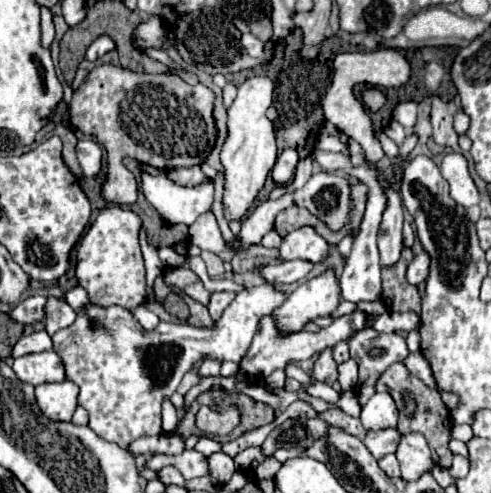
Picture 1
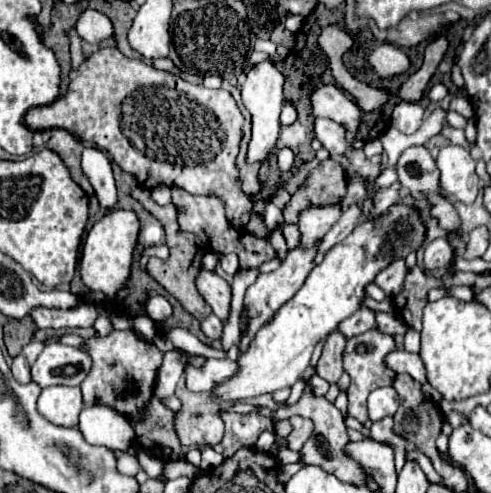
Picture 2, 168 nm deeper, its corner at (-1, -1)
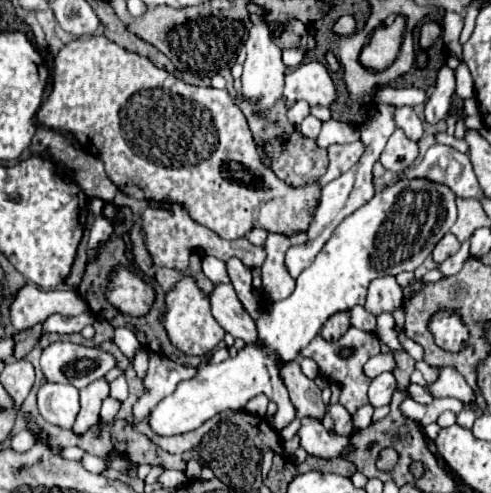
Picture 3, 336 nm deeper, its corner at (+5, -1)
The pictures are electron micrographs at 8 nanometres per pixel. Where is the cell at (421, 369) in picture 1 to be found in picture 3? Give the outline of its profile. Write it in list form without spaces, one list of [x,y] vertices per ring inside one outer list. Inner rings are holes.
[[[389,351],[389,353],[379,353],[379,355],[375,355],[375,357],[371,357],[367,363],[365,363],[365,367],[363,367],[363,371],[365,371],[365,375],[367,377],[377,377],[377,375],[381,375],[383,371],[395,371],[397,369],[397,361],[395,361],[395,355]]]

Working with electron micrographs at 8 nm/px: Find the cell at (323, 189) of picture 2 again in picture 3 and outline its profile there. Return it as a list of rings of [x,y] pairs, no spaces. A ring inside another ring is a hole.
[[[293,133],[291,137],[281,137],[273,143],[269,143],[269,151],[271,151],[271,169],[275,171],[275,175],[289,183],[291,187],[305,187],[305,185],[313,185],[315,181],[319,181],[325,171],[327,171],[327,151],[319,149],[315,145],[313,139],[305,139],[299,133]]]

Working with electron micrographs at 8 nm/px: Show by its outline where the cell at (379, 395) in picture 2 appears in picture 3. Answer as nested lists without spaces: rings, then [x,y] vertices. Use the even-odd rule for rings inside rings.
[[[381,373],[379,377],[375,377],[369,385],[369,403],[373,407],[383,407],[391,403],[391,395],[397,387],[397,381],[393,377],[393,373]]]

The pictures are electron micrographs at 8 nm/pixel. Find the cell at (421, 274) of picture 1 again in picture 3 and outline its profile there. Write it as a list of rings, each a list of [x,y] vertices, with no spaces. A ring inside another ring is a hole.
[[[447,233],[437,245],[435,245],[435,249],[433,249],[433,261],[439,265],[439,263],[443,263],[447,257],[451,257],[453,253],[457,253],[457,249],[459,249],[459,241],[457,241],[457,237],[453,235],[453,233]]]

